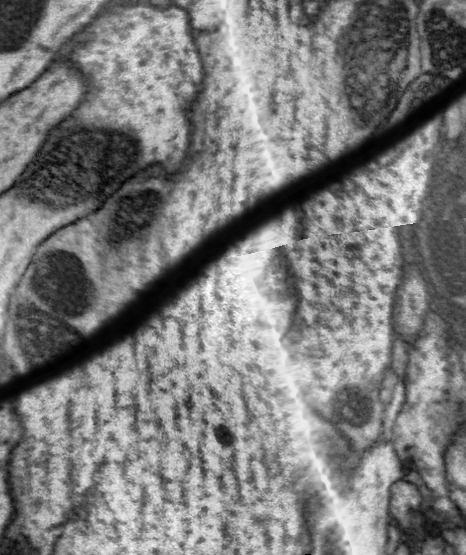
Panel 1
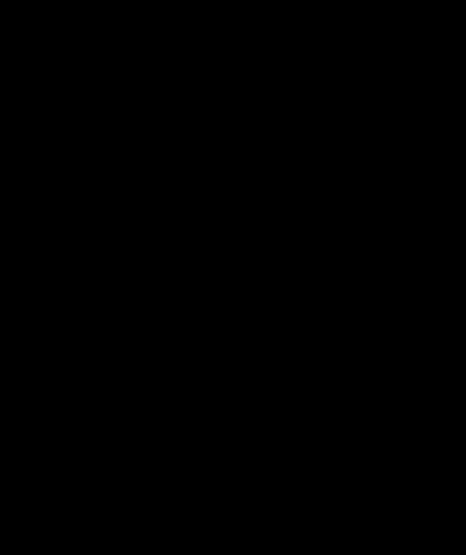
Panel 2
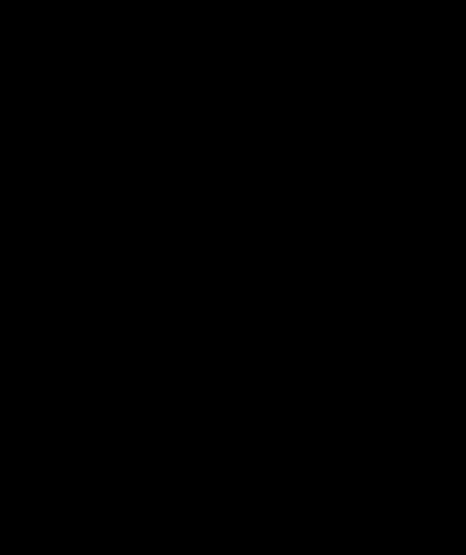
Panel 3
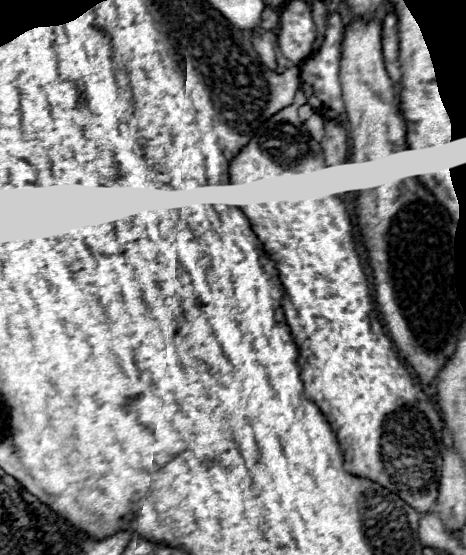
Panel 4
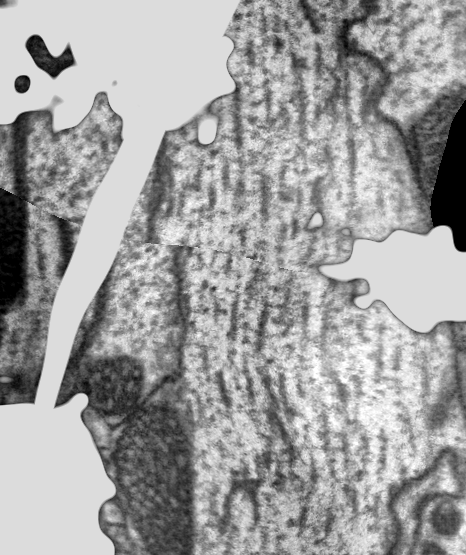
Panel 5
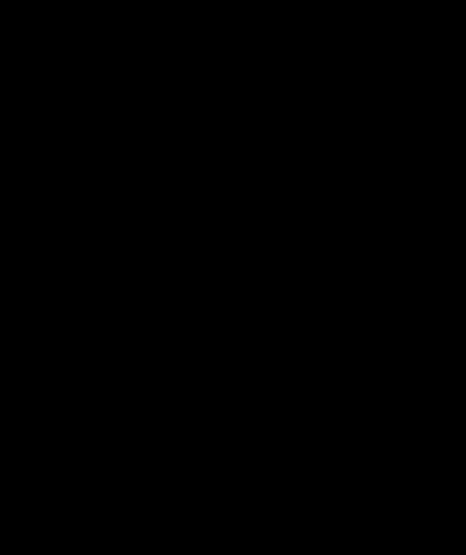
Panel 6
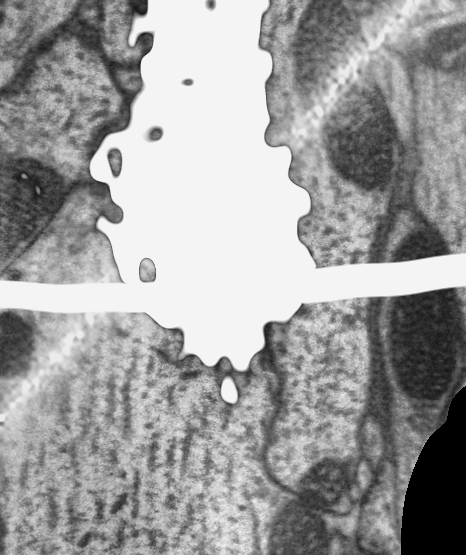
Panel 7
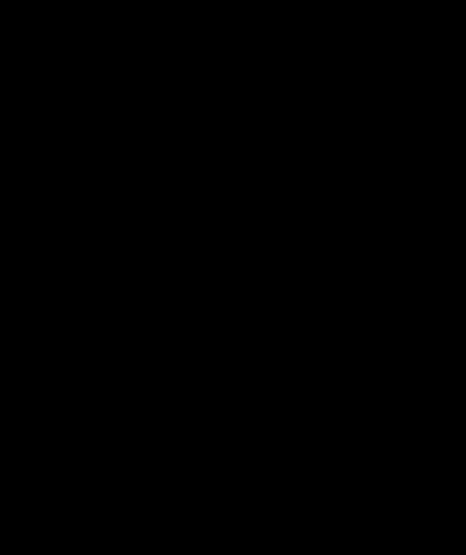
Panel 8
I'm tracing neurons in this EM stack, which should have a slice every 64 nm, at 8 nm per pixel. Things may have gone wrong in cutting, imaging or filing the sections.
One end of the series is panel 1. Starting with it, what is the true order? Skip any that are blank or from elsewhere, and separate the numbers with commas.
1, 7, 4, 5

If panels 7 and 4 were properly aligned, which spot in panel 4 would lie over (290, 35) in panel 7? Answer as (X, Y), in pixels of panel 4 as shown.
(357, 549)

